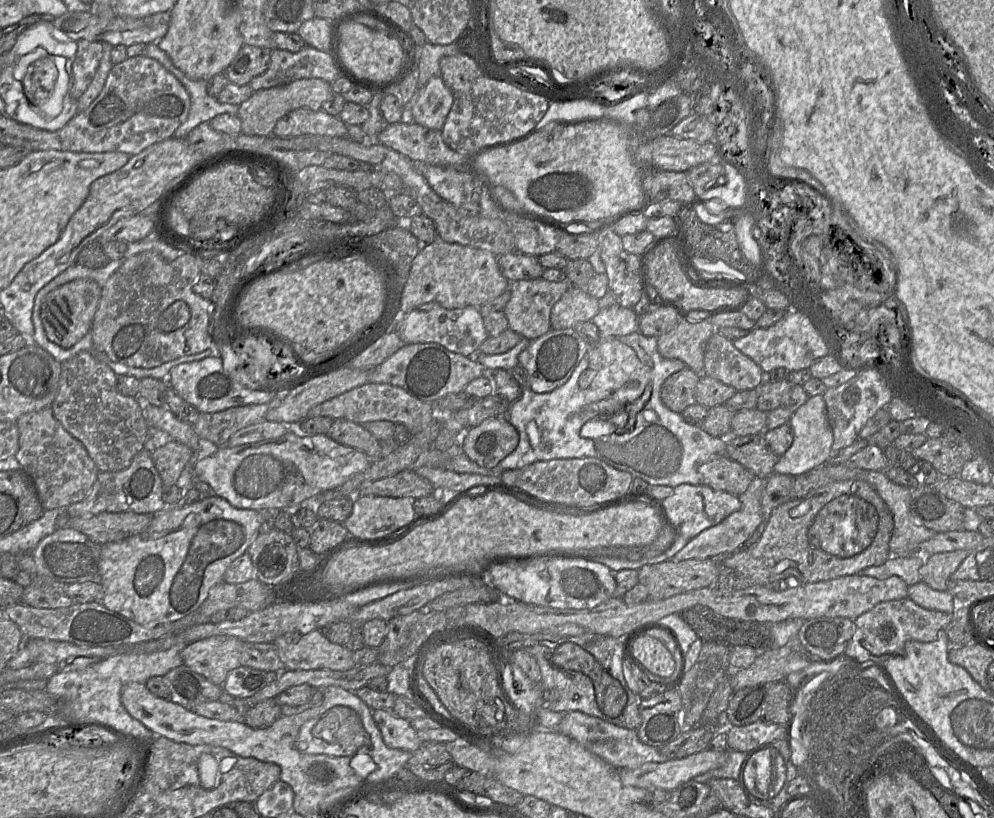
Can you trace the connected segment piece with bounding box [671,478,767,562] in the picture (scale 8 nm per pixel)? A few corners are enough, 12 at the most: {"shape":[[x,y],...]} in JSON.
{"shape":[[754,478],[741,507],[692,538],[671,560],[736,550],[762,521],[766,478]]}

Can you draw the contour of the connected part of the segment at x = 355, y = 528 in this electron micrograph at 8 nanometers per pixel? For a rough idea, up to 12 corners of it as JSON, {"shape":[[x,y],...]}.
{"shape":[[354,495],[349,536],[377,538],[408,528],[414,498]]}

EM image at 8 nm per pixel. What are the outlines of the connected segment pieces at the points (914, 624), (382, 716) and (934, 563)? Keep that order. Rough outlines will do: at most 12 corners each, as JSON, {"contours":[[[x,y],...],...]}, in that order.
{"contours":[[[909,597],[854,619],[844,651],[883,665],[908,641],[936,640],[953,614]],[[372,710],[388,747],[415,752],[422,740],[409,720]],[[967,550],[939,552],[925,558],[922,582],[947,591],[951,575]]]}

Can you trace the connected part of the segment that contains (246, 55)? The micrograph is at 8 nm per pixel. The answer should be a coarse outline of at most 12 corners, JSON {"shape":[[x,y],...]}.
{"shape":[[244,44],[224,71],[245,85],[270,65],[270,48]]}

